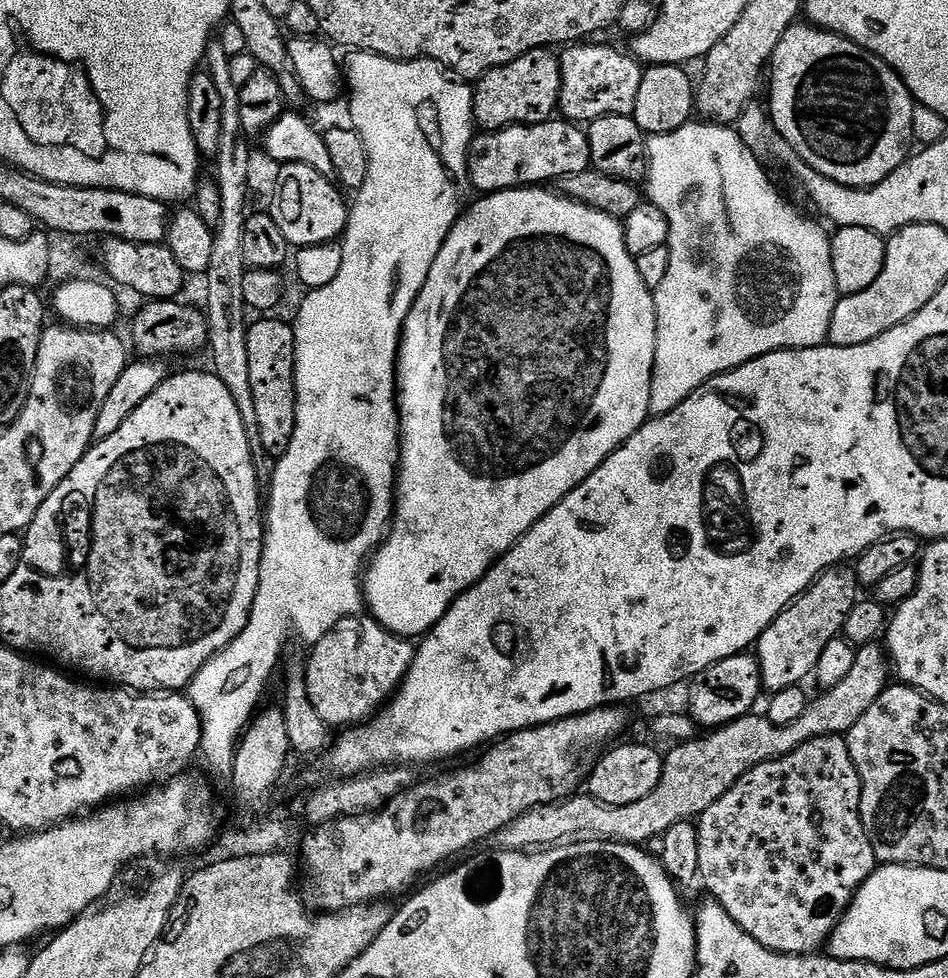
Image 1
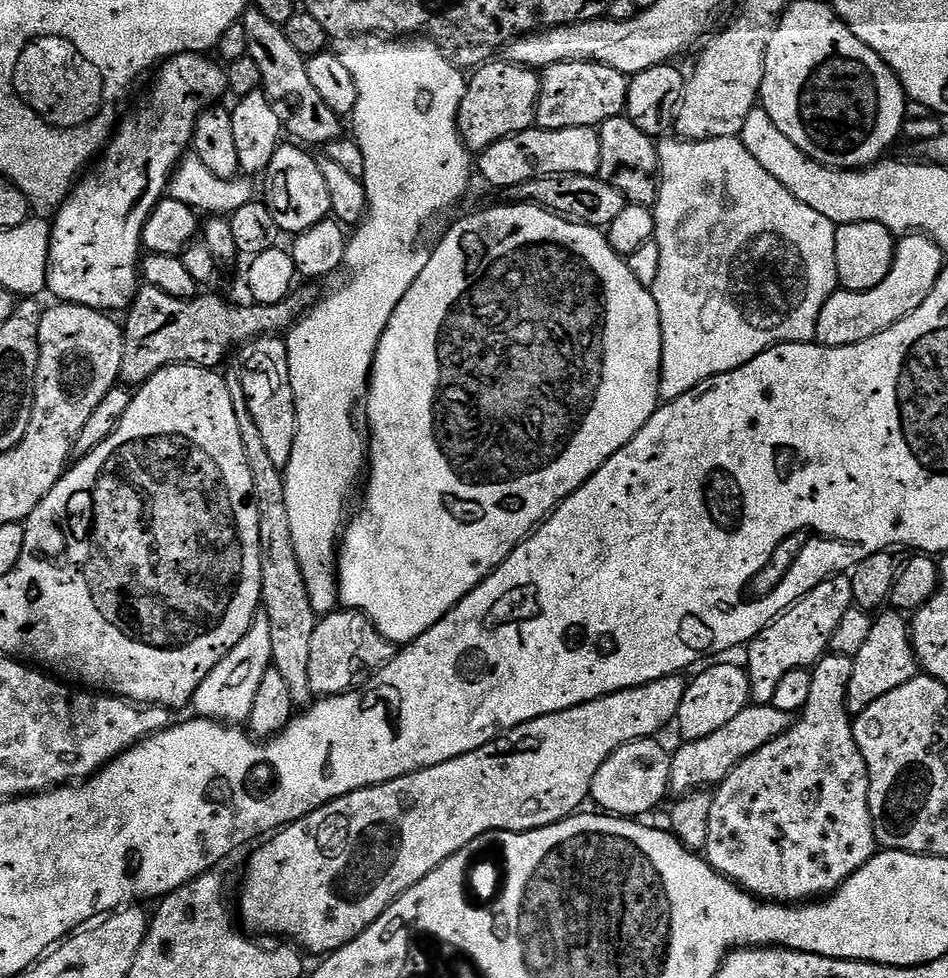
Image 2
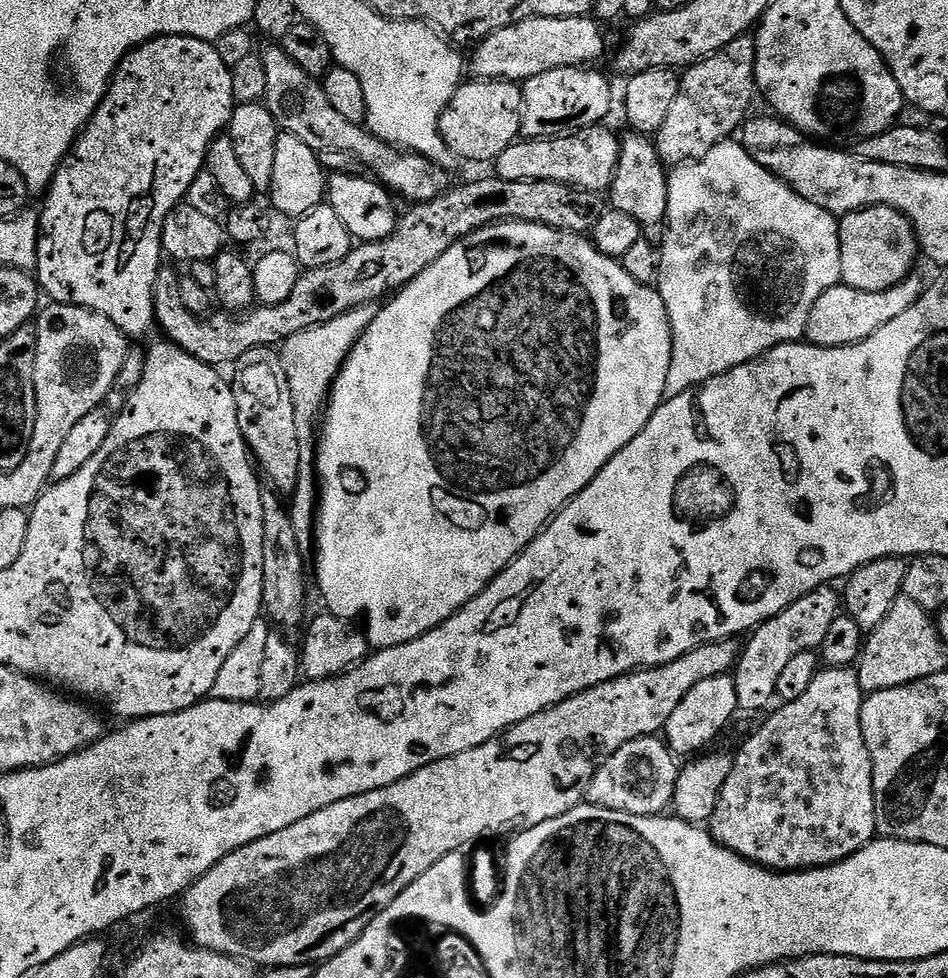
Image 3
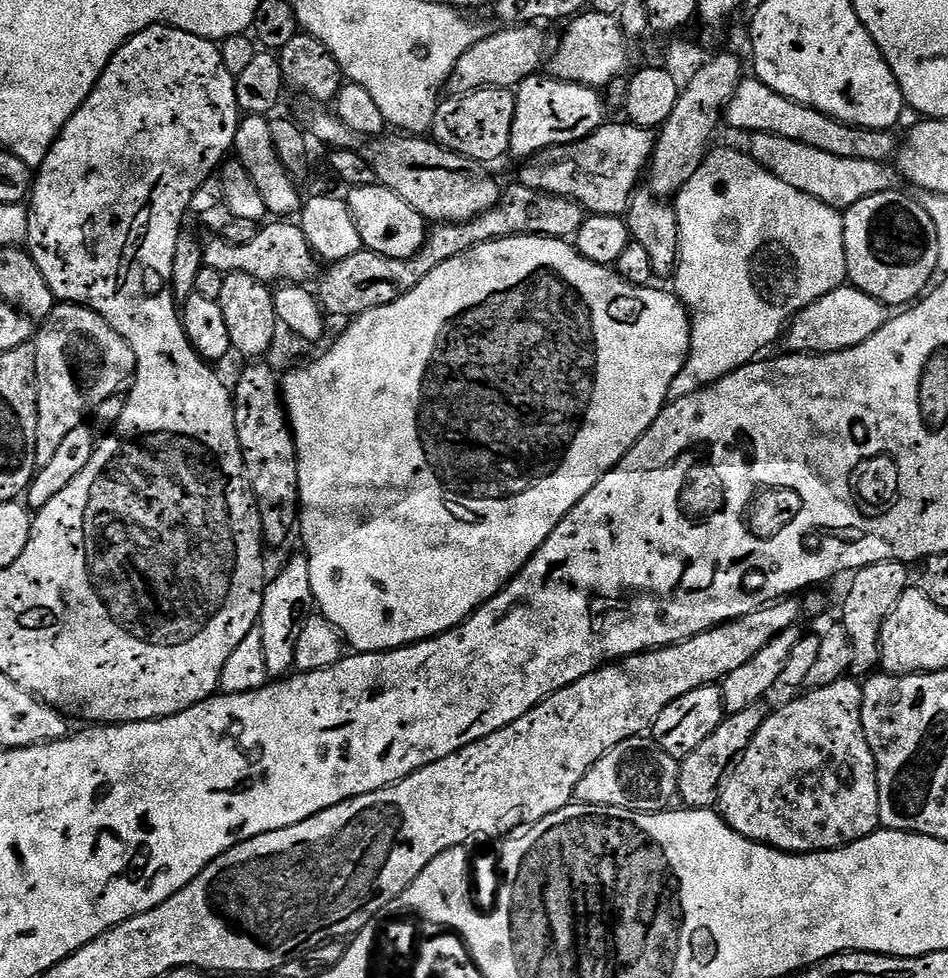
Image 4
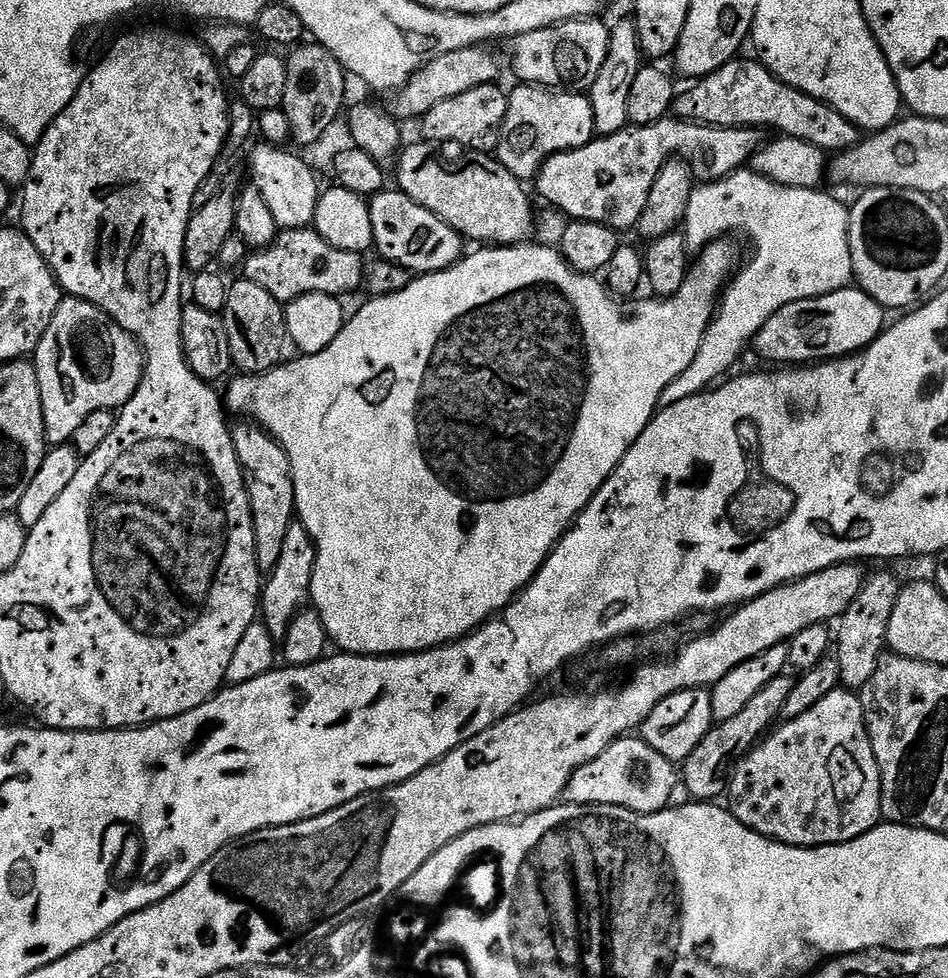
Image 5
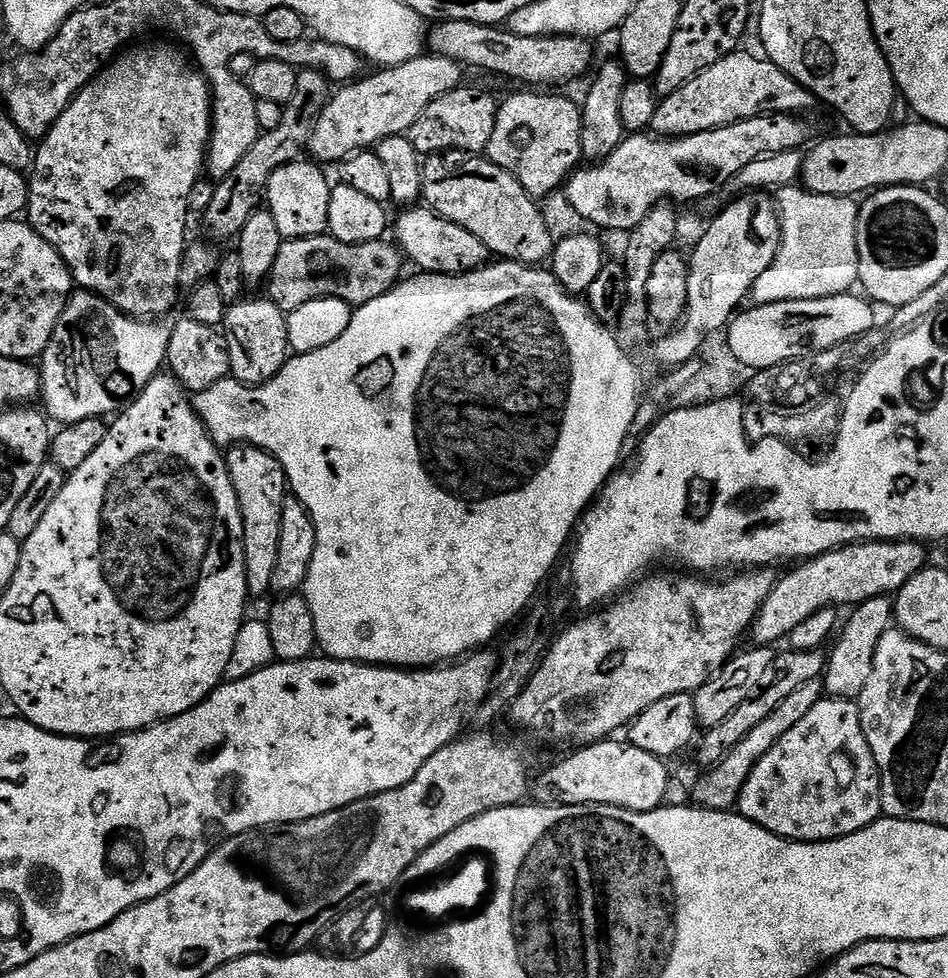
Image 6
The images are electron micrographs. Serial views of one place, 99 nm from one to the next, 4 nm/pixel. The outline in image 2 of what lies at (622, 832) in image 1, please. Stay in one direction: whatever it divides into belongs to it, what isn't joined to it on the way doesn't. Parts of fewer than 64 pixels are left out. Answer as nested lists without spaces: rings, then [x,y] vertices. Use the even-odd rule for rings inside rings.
[[[884,610],[872,621],[870,638],[862,645],[862,650],[852,657],[852,677],[848,687],[849,713],[859,714],[882,694],[906,686],[918,675],[916,651],[912,648],[912,634],[905,617],[895,610]],[[752,704],[744,708],[742,714],[737,714],[731,722],[726,722],[722,730],[716,730],[706,738],[681,743],[681,748],[671,753],[671,791],[681,797],[690,792],[719,786],[745,758],[754,754],[754,750],[762,750],[766,742],[792,729],[793,723],[793,713],[773,708],[771,704]]]

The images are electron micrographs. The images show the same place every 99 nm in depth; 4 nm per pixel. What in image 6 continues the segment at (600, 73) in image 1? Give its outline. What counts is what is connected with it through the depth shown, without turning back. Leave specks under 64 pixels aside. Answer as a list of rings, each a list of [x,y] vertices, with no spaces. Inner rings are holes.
[[[522,90],[499,101],[494,134],[486,149],[487,159],[518,178],[534,198],[548,196],[563,185],[581,163],[581,105],[564,96],[543,96],[540,90]]]

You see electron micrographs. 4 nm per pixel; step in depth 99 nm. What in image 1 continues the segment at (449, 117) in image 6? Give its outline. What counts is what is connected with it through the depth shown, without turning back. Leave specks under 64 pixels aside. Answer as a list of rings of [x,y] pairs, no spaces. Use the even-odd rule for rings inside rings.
[[[548,48],[530,50],[514,62],[491,68],[475,81],[472,94],[475,127],[484,132],[497,132],[499,128],[510,128],[514,124],[544,124],[553,119],[561,90],[559,55]]]

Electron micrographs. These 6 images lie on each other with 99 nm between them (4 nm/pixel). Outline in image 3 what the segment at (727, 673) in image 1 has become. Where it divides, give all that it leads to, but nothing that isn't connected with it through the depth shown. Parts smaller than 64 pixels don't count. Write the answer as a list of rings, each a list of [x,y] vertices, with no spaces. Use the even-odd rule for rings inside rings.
[[[731,675],[706,678],[678,702],[674,714],[666,722],[662,736],[673,753],[680,758],[692,758],[703,753],[720,735],[724,727],[732,720],[732,715],[738,712],[738,690],[736,681]]]

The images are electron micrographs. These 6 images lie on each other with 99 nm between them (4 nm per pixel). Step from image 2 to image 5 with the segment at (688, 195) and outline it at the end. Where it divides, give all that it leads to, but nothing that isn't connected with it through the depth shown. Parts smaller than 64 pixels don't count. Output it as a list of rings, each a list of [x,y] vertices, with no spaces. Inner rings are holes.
[[[741,170],[726,178],[716,180],[713,184],[700,184],[693,187],[688,209],[682,221],[682,235],[692,250],[699,250],[714,240],[727,237],[728,232],[745,232],[752,243],[752,257],[731,277],[725,287],[712,317],[712,325],[702,338],[702,346],[698,346],[698,354],[694,354],[694,362],[662,390],[660,408],[674,406],[674,402],[682,402],[682,398],[698,396],[711,389],[725,374],[731,373],[736,359],[744,352],[744,347],[751,345],[756,336],[766,326],[766,322],[782,306],[790,306],[790,302],[809,300],[825,296],[849,287],[853,283],[852,259],[850,258],[850,242],[848,241],[848,213],[840,200],[835,200],[830,193],[820,188],[791,188],[775,184],[765,176],[759,176],[751,170]]]

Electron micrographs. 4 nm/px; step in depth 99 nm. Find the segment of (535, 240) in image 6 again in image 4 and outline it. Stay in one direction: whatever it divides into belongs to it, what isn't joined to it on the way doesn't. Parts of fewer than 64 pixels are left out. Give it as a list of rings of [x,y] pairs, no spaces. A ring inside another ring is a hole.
[[[412,134],[399,138],[401,140],[369,139],[365,143],[368,145],[362,148],[362,155],[366,162],[370,162],[370,170],[374,170],[377,181],[394,190],[398,198],[410,202],[410,206],[414,206],[425,220],[461,224],[499,204],[502,184],[479,160],[459,156],[428,138],[417,138]]]

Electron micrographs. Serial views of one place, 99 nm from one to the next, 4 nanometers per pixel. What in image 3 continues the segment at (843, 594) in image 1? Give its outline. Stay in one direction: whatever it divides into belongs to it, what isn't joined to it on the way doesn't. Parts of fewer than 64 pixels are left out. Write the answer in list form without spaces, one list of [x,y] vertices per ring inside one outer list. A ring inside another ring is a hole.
[[[825,586],[815,592],[798,598],[786,610],[767,620],[747,637],[748,645],[743,645],[740,659],[734,669],[734,679],[738,690],[738,709],[743,712],[760,712],[771,700],[777,699],[778,678],[784,667],[803,652],[816,652],[826,642],[826,634],[834,618],[842,614],[842,596],[835,587]]]

